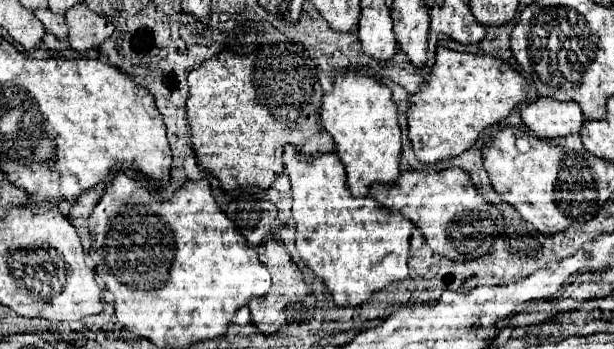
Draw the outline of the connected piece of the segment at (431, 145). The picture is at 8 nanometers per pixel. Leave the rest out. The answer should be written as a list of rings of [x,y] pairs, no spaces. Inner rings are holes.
[[[438,46],[436,64],[428,76],[428,82],[410,96],[408,110],[408,136],[416,158],[434,166],[440,160],[460,156],[470,150],[480,134],[496,126],[526,98],[526,78],[494,56],[474,56]]]

